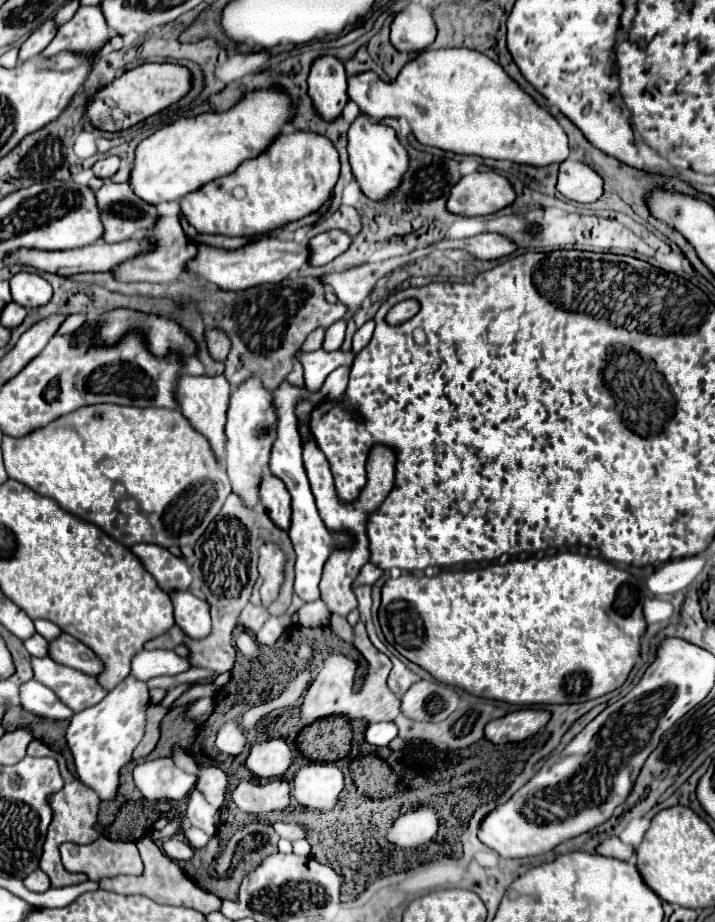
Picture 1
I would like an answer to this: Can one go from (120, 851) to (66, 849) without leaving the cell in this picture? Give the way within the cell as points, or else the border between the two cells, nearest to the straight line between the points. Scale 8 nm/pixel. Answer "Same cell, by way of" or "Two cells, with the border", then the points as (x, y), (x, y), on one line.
Same cell, by way of (69, 861)

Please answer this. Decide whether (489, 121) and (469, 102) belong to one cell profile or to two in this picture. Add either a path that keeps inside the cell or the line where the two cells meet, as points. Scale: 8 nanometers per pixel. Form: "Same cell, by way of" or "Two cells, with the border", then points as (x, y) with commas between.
Same cell, by way of (486, 104)

